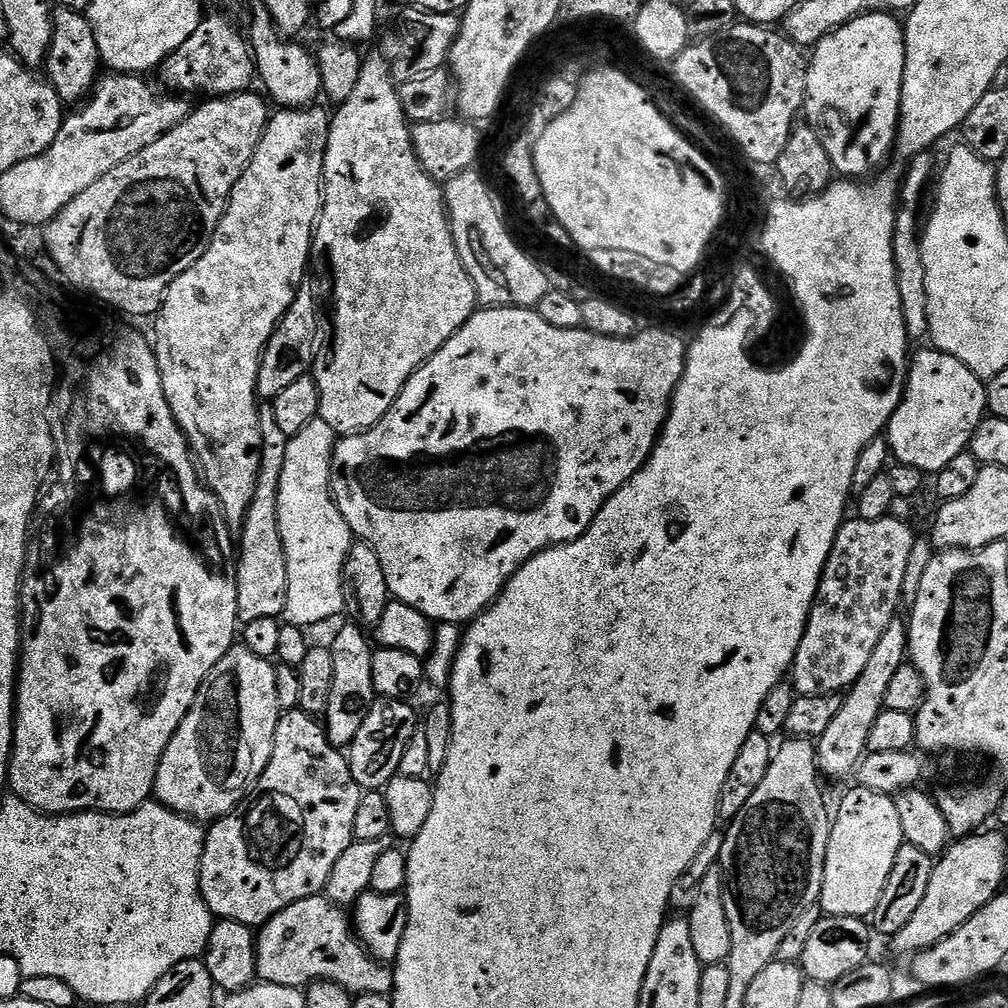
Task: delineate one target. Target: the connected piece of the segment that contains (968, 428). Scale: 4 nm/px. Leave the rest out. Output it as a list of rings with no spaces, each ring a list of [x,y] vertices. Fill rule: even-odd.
[[[927,347],[911,355],[903,402],[892,415],[886,439],[897,463],[935,474],[971,445],[974,430],[988,412],[988,391],[987,383],[964,362]]]

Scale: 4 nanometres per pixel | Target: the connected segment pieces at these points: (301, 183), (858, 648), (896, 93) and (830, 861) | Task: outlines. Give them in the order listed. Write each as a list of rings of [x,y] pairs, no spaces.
[[[320,106],[280,108],[271,113],[258,150],[254,150],[250,166],[246,166],[242,178],[238,178],[206,254],[202,254],[186,274],[178,274],[178,278],[170,282],[164,304],[154,317],[154,347],[163,403],[167,411],[174,414],[186,443],[192,447],[200,475],[218,498],[232,530],[244,527],[260,473],[261,401],[256,394],[260,360],[280,319],[290,310],[296,293],[305,283],[308,255],[314,252],[314,233],[322,207],[329,123],[329,113],[324,113]]]
[[[890,515],[877,520],[845,519],[834,538],[812,613],[790,669],[790,684],[797,697],[844,694],[858,682],[859,675],[873,657],[874,646],[882,640],[882,634],[898,616],[896,607],[900,608],[902,604],[906,566],[909,565],[910,550],[917,538],[911,526],[909,521],[896,520]]]
[[[865,12],[834,29],[811,49],[802,112],[814,134],[822,138],[822,146],[826,146],[826,154],[830,154],[832,167],[841,177],[871,177],[885,167],[884,159],[893,155],[900,127],[904,77],[904,24],[896,20],[899,19],[890,12]]]
[[[863,786],[850,789],[841,798],[840,805],[834,808],[832,833],[826,846],[826,866],[818,901],[821,913],[825,916],[859,920],[871,917],[872,911],[878,906],[878,898],[882,898],[882,890],[886,890],[886,878],[890,878],[890,870],[894,870],[894,858],[898,858],[898,850],[905,843],[898,806],[891,795]]]

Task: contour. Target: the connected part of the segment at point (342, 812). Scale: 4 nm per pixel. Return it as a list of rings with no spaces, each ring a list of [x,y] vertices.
[[[299,707],[281,711],[280,721],[274,730],[272,753],[266,770],[257,778],[254,787],[240,805],[229,816],[223,816],[221,820],[215,821],[204,834],[204,853],[200,863],[200,893],[213,917],[233,920],[256,930],[274,914],[286,910],[286,906],[294,906],[294,902],[302,902],[302,898],[321,895],[328,887],[330,870],[334,870],[334,862],[338,862],[338,858],[342,858],[342,853],[354,843],[354,814],[358,810],[361,791],[358,782],[354,782],[354,774],[350,774],[347,755],[331,744],[323,723],[313,713],[304,712]]]

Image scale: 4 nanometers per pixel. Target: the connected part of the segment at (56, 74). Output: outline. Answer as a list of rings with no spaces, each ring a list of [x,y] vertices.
[[[57,7],[52,13],[52,41],[46,61],[46,79],[65,105],[76,106],[87,101],[102,75],[98,41],[84,12]]]

